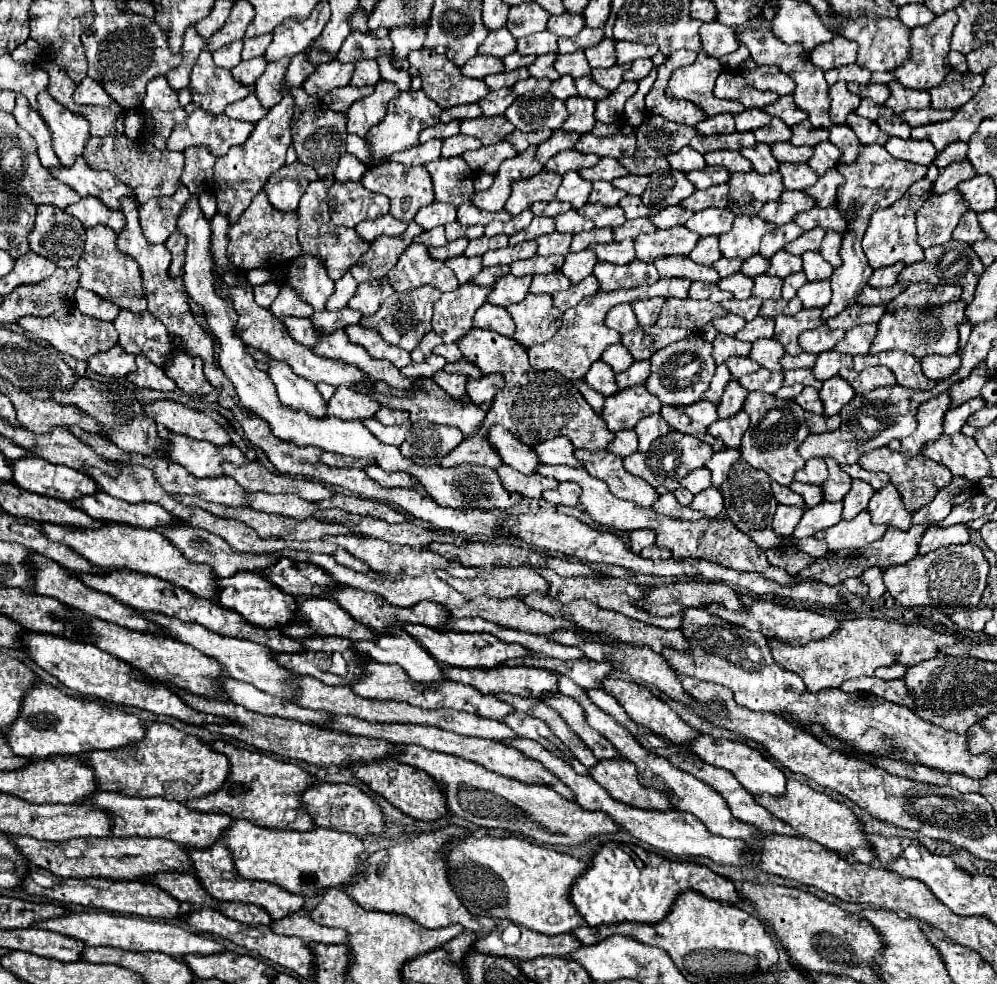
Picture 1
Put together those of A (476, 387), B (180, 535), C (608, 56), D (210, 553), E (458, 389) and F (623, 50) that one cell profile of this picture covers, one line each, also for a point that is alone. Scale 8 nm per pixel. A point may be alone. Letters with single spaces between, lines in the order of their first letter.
A
B D
C
E
F

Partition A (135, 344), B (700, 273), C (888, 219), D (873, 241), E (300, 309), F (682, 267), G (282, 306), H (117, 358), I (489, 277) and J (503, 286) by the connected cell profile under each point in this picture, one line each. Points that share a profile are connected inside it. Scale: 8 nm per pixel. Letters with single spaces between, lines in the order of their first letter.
A
B F
C D
E G
H
I
J

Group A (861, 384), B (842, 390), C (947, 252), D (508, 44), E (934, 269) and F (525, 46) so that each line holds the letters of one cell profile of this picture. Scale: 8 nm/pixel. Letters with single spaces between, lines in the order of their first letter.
A
B
C E
D
F

